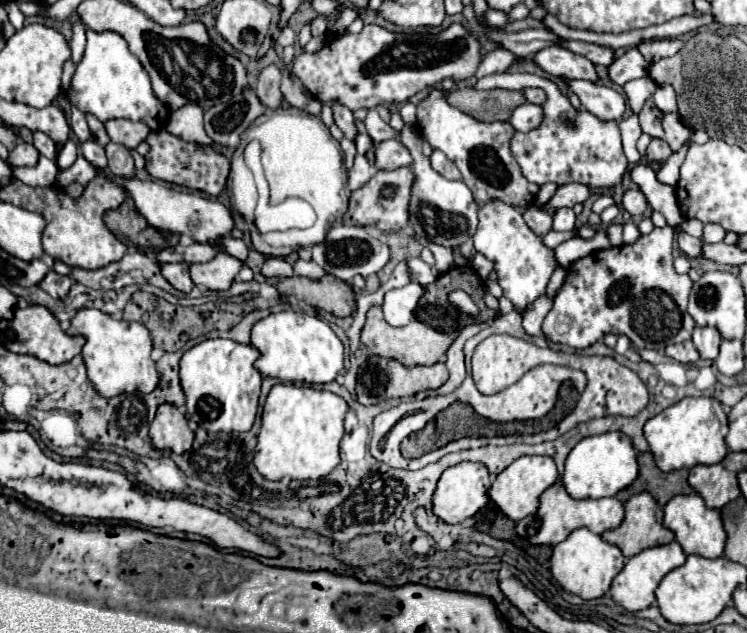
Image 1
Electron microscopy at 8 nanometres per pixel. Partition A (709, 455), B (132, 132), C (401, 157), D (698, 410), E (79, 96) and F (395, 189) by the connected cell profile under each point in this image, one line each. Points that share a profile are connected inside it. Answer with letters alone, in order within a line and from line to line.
A D
B
C
E
F

